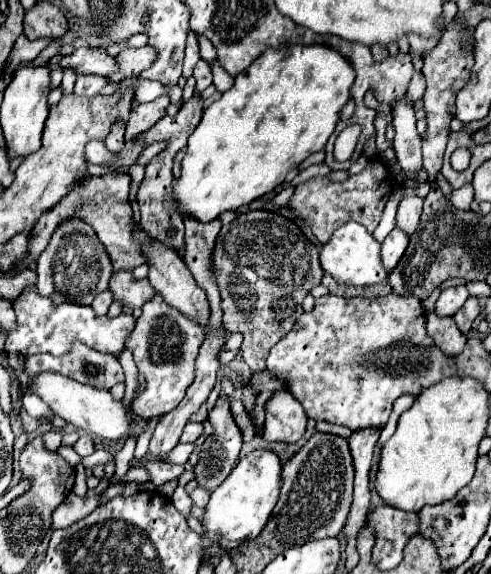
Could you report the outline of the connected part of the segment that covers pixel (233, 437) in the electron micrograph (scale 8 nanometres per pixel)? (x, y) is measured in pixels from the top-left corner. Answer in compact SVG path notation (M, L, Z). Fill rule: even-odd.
M220 391L214 407L210 409L208 413L210 421L214 423L214 429L216 433L212 437L208 437L204 443L202 443L202 451L200 451L200 461L198 465L194 467L196 471L196 481L200 487L206 487L210 491L214 491L220 483L224 483L224 479L228 477L228 473L234 469L236 461L238 461L238 453L240 453L240 447L242 447L242 435L240 435L240 429L236 427L232 415L230 415L230 399L224 391Z

